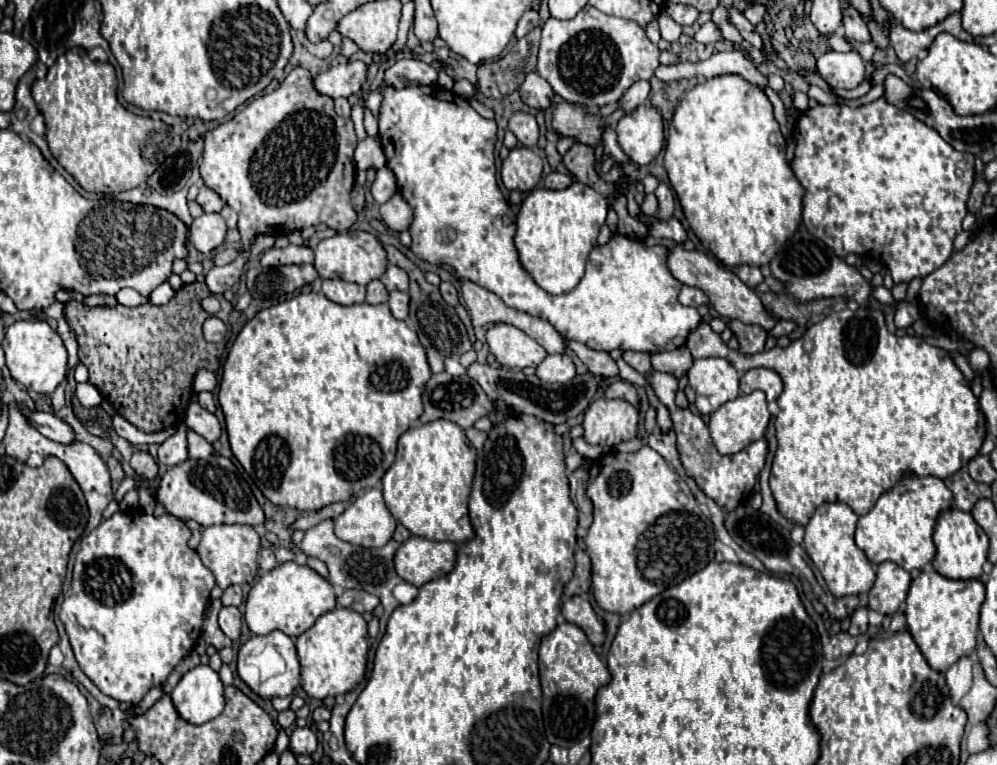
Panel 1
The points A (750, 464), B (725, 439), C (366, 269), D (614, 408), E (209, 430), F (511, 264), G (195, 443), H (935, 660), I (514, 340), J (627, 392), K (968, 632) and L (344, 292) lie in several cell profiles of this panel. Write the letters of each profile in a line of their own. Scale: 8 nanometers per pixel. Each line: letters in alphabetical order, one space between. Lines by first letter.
A
B
C
D
E
F
G
H K
I
J
L

